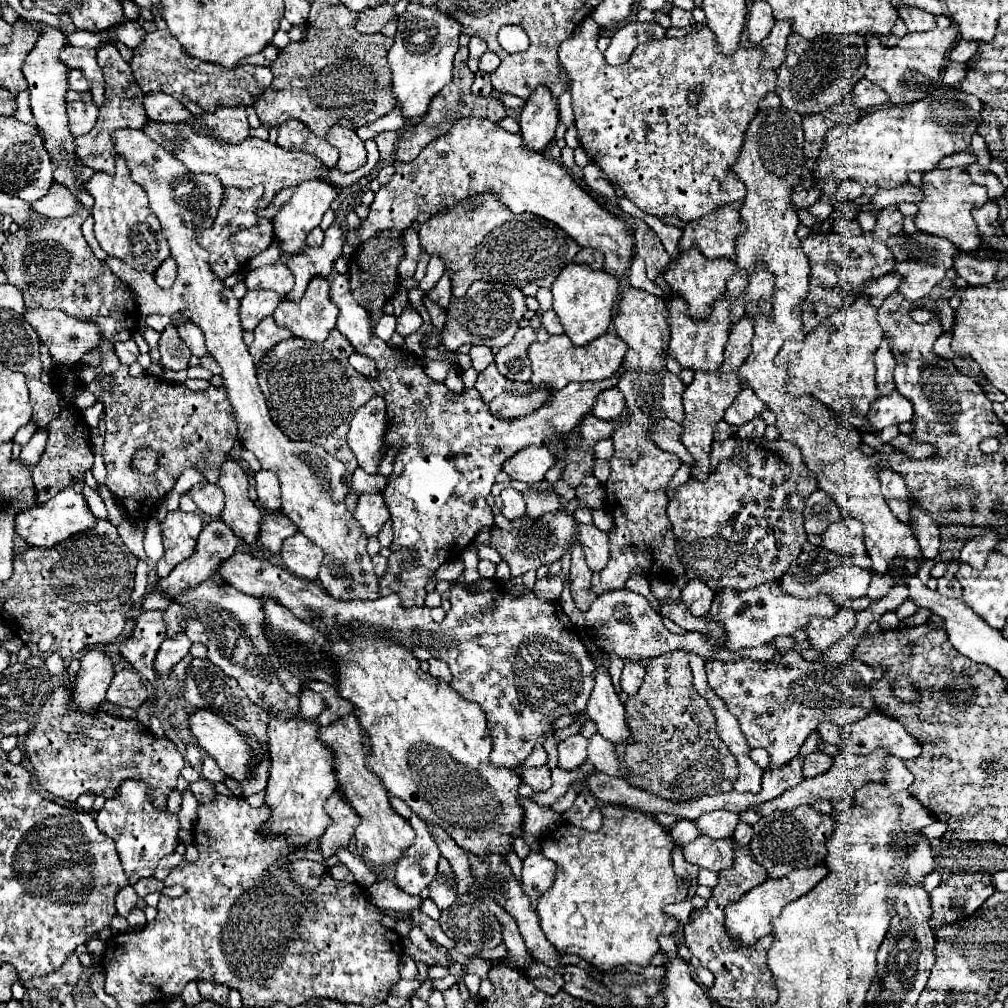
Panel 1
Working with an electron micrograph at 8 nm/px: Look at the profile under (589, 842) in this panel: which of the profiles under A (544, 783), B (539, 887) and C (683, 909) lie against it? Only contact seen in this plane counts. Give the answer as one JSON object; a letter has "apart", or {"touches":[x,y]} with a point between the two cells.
{"A":"apart","B":{"touches":[555,876]},"C":{"touches":[670,905]}}

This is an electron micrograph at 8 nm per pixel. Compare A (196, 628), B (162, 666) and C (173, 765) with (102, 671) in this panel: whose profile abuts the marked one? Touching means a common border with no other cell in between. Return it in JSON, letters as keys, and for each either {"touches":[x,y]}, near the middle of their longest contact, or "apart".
{"A":"apart","B":"apart","C":{"touches":[74,707]}}

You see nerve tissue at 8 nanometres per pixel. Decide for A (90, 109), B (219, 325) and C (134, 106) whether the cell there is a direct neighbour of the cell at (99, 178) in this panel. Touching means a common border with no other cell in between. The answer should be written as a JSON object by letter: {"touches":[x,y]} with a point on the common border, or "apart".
{"A":"apart","B":{"touches":[148,201]},"C":{"touches":[109,172]}}

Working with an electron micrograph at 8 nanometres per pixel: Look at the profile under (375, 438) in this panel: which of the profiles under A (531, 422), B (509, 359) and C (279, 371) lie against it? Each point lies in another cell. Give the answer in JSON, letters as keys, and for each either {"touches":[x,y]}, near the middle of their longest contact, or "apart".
{"A":{"touches":[387,423]},"B":"apart","C":{"touches":[349,428]}}

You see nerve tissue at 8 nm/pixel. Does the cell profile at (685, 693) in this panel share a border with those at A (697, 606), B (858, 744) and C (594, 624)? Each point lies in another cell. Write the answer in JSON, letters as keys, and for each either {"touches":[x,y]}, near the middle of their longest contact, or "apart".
{"A":"apart","B":"apart","C":{"touches":[671,652]}}

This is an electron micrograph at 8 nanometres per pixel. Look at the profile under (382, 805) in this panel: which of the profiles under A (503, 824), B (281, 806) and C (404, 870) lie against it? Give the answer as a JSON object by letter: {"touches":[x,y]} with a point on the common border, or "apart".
{"A":{"touches":[369,757]},"B":{"touches":[333,753]},"C":{"touches":[408,824]}}

